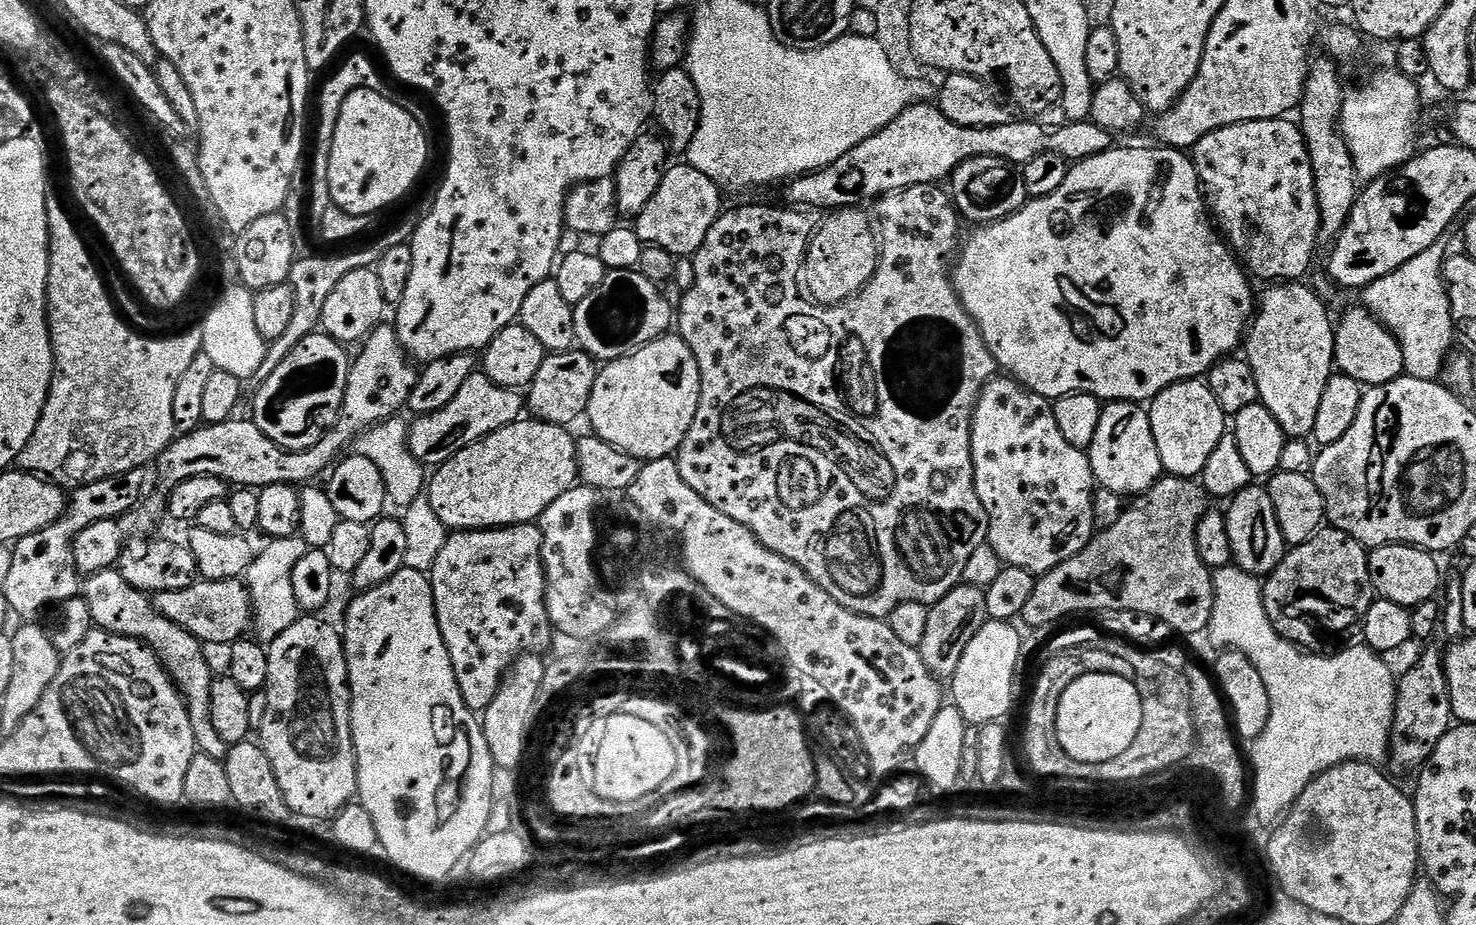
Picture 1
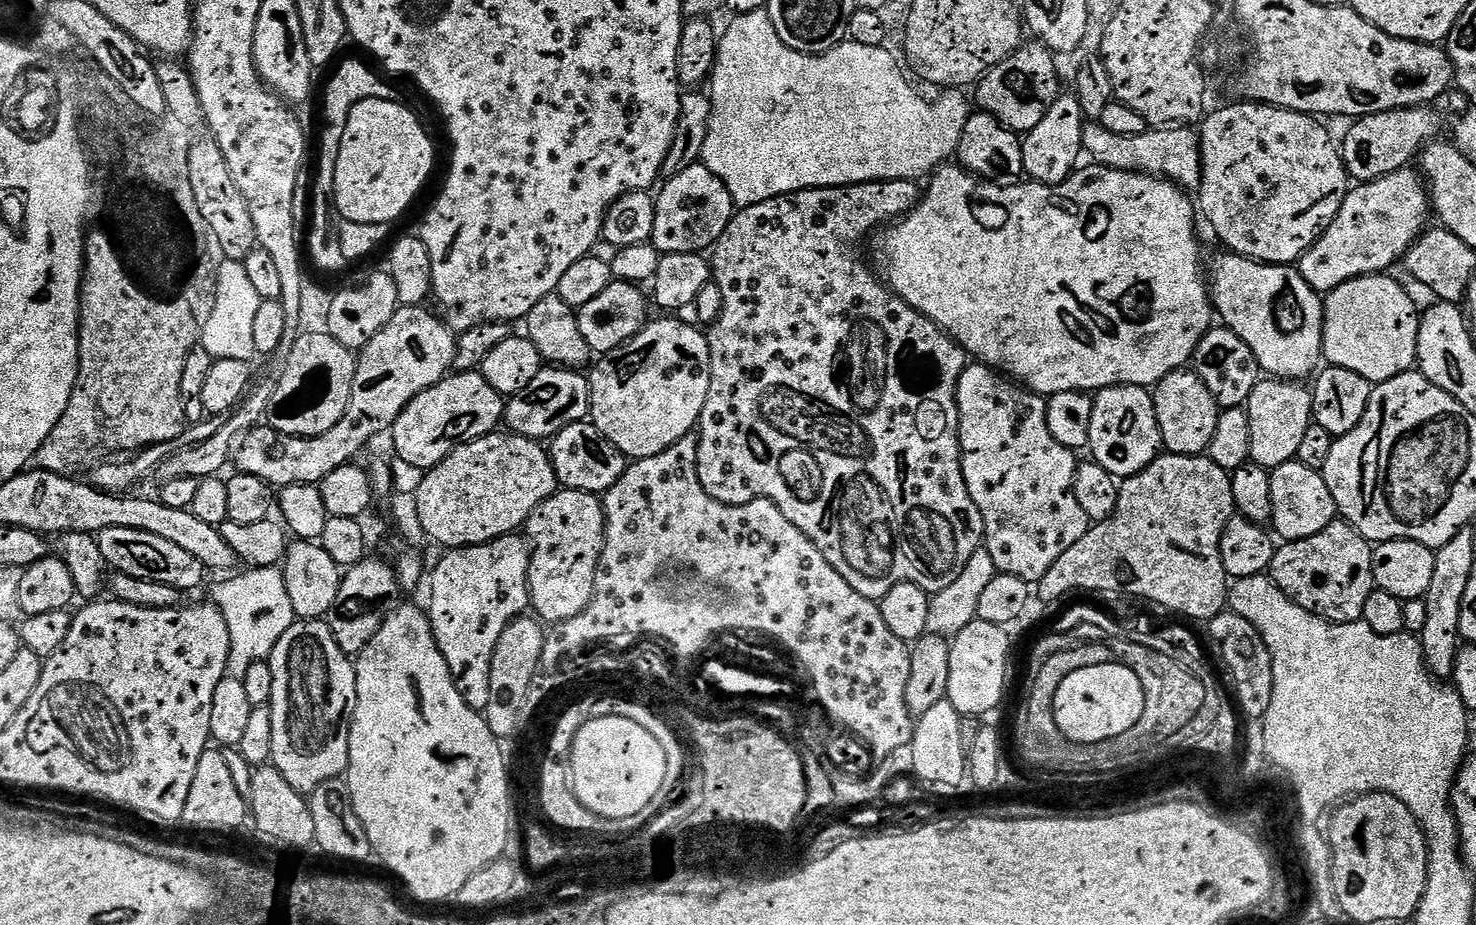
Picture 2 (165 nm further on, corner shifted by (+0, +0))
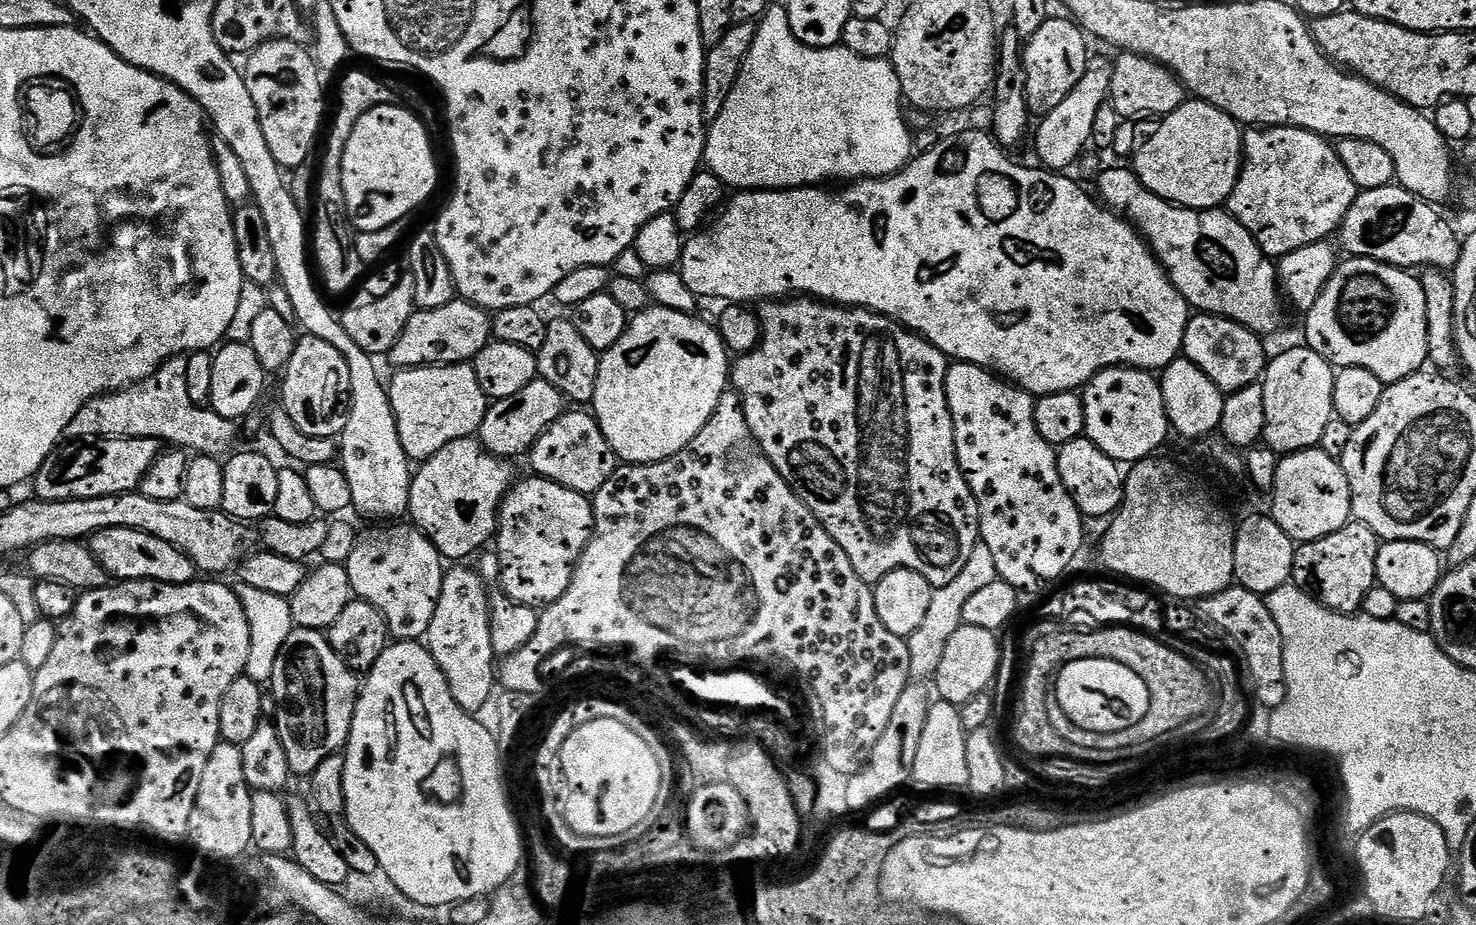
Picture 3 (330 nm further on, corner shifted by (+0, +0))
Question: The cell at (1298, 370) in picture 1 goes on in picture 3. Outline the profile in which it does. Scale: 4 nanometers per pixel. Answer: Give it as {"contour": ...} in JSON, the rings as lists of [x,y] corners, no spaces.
{"contour":[[[1131,167],[1108,168],[1100,176],[1099,199],[1111,211],[1121,215],[1145,240],[1148,241],[1157,260],[1164,265],[1172,284],[1184,295],[1184,301],[1201,313],[1212,313],[1224,316],[1250,329],[1261,338],[1269,338],[1284,324],[1285,301],[1278,279],[1278,268],[1273,257],[1261,250],[1258,242],[1226,210],[1200,211],[1198,209],[1181,208],[1168,203],[1158,194],[1152,193],[1140,181]]]}

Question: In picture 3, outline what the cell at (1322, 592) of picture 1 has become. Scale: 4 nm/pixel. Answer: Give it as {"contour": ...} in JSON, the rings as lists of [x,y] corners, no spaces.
{"contour":[[[1353,519],[1346,526],[1342,526],[1342,530],[1334,530],[1334,534],[1326,534],[1326,538],[1318,538],[1309,544],[1300,544],[1294,558],[1292,580],[1296,587],[1303,588],[1331,612],[1359,613],[1363,609],[1366,594],[1370,594],[1370,590],[1378,584],[1376,563],[1381,543],[1380,537],[1374,534],[1374,530],[1370,530],[1370,526],[1366,526],[1361,520]]]}

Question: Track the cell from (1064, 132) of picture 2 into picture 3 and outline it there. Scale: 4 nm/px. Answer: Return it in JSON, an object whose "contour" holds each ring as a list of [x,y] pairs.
{"contour":[[[1093,55],[1088,61],[1086,74],[1066,94],[1065,100],[1059,106],[1054,106],[1050,114],[1046,114],[1035,125],[1034,136],[1036,132],[1036,156],[1045,169],[1051,170],[1057,174],[1063,173],[1064,168],[1068,168],[1084,152],[1084,147],[1089,147],[1094,130],[1094,117],[1098,110],[1102,110],[1104,104],[1109,103],[1110,93],[1112,91],[1112,66],[1113,61],[1107,60],[1104,56]]]}

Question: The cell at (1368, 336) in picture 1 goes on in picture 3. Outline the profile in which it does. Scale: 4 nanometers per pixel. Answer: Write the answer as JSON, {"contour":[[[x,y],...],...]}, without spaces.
{"contour":[[[1353,256],[1345,259],[1336,273],[1326,282],[1318,302],[1306,314],[1304,336],[1307,347],[1322,354],[1337,369],[1361,368],[1370,370],[1385,385],[1398,382],[1421,371],[1428,360],[1426,334],[1426,294],[1422,294],[1419,279],[1411,271],[1383,264],[1370,256]]]}

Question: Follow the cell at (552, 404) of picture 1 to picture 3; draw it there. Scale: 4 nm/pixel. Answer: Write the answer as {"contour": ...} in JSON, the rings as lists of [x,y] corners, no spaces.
{"contour":[[[537,378],[530,382],[530,386],[518,390],[518,394],[489,403],[488,412],[482,418],[478,439],[484,449],[493,452],[495,456],[513,458],[512,456],[520,456],[523,452],[525,455],[531,453],[538,438],[565,411],[566,401],[562,393],[550,386],[550,382]]]}

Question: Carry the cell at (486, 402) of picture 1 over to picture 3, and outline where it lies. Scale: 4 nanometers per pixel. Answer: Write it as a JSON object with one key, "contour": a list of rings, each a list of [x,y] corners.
{"contour":[[[442,364],[405,368],[387,385],[390,406],[398,426],[398,438],[409,461],[423,462],[438,454],[450,442],[475,437],[490,403],[478,386],[478,374],[467,364]]]}

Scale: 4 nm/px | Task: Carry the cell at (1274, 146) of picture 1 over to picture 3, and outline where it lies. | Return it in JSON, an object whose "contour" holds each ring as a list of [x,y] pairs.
{"contour":[[[1252,126],[1243,133],[1243,164],[1240,176],[1226,203],[1226,211],[1233,216],[1258,242],[1267,256],[1279,258],[1302,246],[1328,240],[1339,229],[1352,204],[1357,203],[1358,189],[1350,170],[1342,166],[1331,139],[1301,128],[1270,128]]]}

